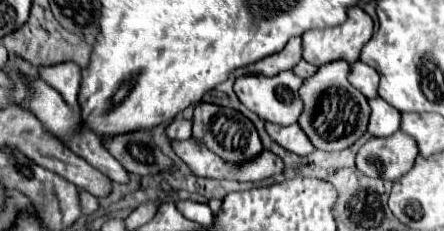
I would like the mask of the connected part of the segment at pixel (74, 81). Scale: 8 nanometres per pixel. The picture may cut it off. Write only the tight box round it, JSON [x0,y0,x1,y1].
[38,63,82,113]

